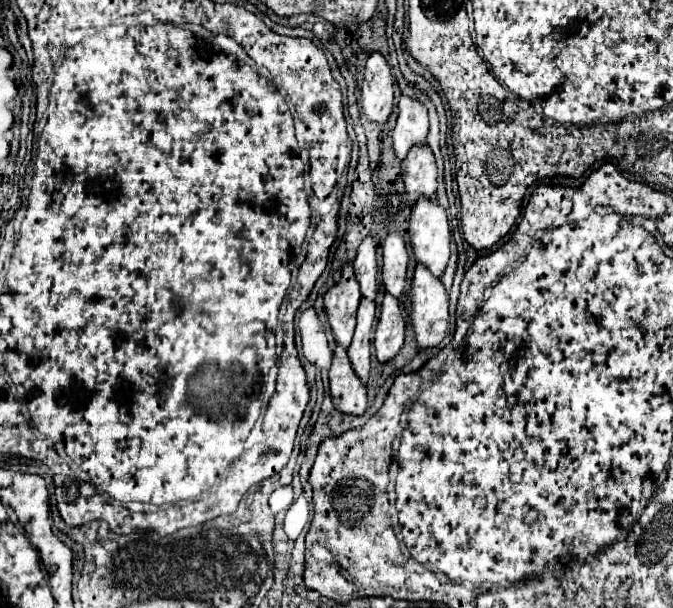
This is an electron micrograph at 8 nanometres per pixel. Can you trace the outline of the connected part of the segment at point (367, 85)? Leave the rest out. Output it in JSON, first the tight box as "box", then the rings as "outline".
{"box":[362,53,394,125],"outline":[[[372,53],[362,83],[362,113],[374,121],[384,125],[392,115],[394,107],[394,83],[390,75],[390,67],[380,53]]]}

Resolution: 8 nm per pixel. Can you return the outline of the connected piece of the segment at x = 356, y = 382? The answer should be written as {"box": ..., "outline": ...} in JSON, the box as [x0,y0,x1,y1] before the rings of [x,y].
{"box":[330,347,368,415],"outline":[[[342,347],[334,349],[334,357],[332,357],[330,397],[336,411],[344,415],[364,415],[368,407],[366,387],[360,383],[360,379],[352,371],[348,353]]]}

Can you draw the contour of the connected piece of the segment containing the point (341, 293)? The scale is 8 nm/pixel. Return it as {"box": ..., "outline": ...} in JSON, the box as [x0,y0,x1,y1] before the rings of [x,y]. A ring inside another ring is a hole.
{"box":[324,263,360,347],"outline":[[[352,263],[342,269],[340,283],[324,295],[324,313],[332,329],[334,341],[342,347],[350,345],[356,327],[356,309],[360,303],[360,285],[354,279]]]}

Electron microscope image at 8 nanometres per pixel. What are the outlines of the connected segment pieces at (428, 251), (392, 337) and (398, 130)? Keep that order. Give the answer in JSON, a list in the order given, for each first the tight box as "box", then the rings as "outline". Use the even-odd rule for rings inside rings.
[{"box":[408,199,450,277],"outline":[[[420,199],[408,227],[416,263],[422,263],[434,277],[442,277],[450,257],[450,227],[446,211],[432,199]]]},{"box":[374,295,404,363],"outline":[[[384,295],[380,319],[374,333],[374,349],[378,363],[388,363],[396,357],[404,343],[404,319],[398,305],[398,299]]]},{"box":[392,95,428,161],"outline":[[[404,95],[400,97],[398,107],[400,107],[400,113],[398,113],[398,121],[392,137],[394,137],[396,157],[402,161],[408,155],[410,147],[426,143],[428,113],[418,99],[410,99]]]}]

